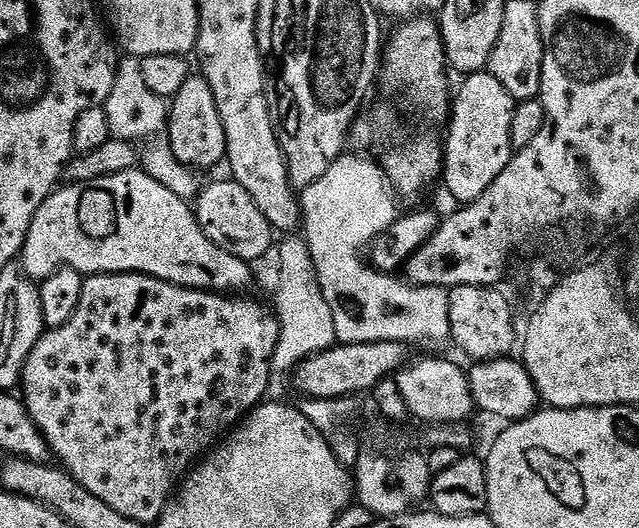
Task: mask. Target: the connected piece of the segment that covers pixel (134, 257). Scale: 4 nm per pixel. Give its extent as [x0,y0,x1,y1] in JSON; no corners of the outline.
[21,168,252,295]

